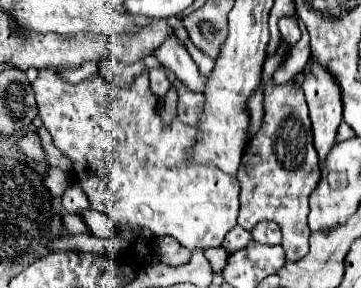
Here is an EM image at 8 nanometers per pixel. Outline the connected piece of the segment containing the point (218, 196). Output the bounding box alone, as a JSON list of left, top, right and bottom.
[32,67,240,251]

